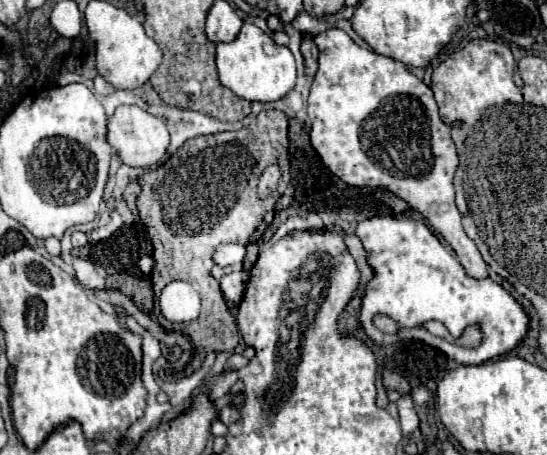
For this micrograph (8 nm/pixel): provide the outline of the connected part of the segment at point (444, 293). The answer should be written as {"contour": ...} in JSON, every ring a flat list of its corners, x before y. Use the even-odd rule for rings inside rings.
{"contour":[[376,216,370,220,364,220,358,224,356,236,362,240,366,252,368,252,368,264,374,268,374,278,370,280,370,284,366,286,364,298,362,298,362,310,360,310,360,322,364,326,364,332,376,342,376,344,392,344,392,342,400,342,400,340,424,340,426,344,442,350,448,358,462,362,462,364,482,364,490,358,508,354,510,350,514,350,526,336,528,332,528,324,530,318,524,312,522,304,510,294,506,292,498,282,484,278,484,280,476,280,472,276,466,274,464,266,456,260,456,256,452,256,442,244,440,240,422,224,416,222,408,216],[376,314,384,314,392,320,396,320,400,324,400,332,396,334,384,334,374,326,374,316],[428,320,440,320,448,332,454,338,460,338,460,334,464,332,466,326,476,324,478,328,482,328,482,342,476,348,462,348,458,344,446,342,444,338,438,338,434,334,430,334,422,324]]}

